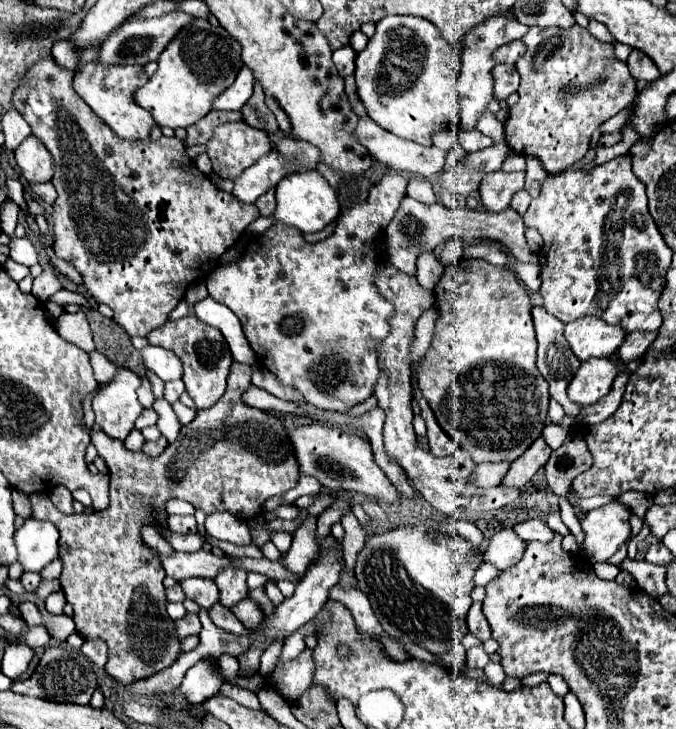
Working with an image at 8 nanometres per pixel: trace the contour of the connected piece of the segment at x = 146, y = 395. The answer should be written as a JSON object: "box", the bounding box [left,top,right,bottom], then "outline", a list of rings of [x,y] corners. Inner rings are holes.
{"box":[138,376,154,408],"outline":[[[142,376],[142,386],[138,388],[138,400],[144,408],[152,408],[152,402],[154,402],[154,396],[152,396],[152,390],[150,390],[150,384],[148,380]]]}

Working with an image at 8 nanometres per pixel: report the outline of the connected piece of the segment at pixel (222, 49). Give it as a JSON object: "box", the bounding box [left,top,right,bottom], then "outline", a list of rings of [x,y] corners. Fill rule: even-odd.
{"box":[134,18,244,128],"outline":[[[194,18],[190,24],[190,42],[188,26],[184,26],[160,54],[158,70],[134,92],[134,102],[148,110],[160,128],[188,128],[204,118],[212,110],[212,100],[236,80],[244,66],[240,50],[238,40],[222,26],[212,26],[208,20]]]}

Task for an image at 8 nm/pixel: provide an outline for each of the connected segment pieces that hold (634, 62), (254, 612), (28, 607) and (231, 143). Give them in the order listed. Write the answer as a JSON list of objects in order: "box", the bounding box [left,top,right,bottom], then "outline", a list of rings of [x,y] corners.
[{"box":[626,50,660,84],"outline":[[[632,50],[626,64],[628,64],[630,74],[634,76],[634,80],[638,80],[640,84],[650,84],[650,82],[660,78],[660,72],[658,72],[656,64],[652,64],[652,60],[640,50]]]},{"box":[230,598,264,630],"outline":[[[248,598],[240,600],[240,602],[234,604],[230,610],[232,610],[232,612],[246,624],[248,630],[252,630],[258,622],[264,620],[264,616],[262,616],[262,612],[258,610],[258,606],[256,606],[252,600],[248,600]]]},{"box":[18,602,46,626],"outline":[[[20,602],[18,608],[20,608],[22,618],[26,620],[28,626],[46,626],[44,614],[40,612],[40,608],[34,602]]]},{"box":[206,122,272,180],"outline":[[[226,122],[214,128],[206,148],[214,172],[232,180],[260,160],[260,156],[264,156],[272,144],[266,132],[256,130],[246,122]]]}]

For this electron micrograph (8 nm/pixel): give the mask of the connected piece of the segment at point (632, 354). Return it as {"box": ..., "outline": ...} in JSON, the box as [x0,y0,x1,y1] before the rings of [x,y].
{"box":[618,332,656,364],"outline":[[[630,332],[624,338],[624,342],[622,342],[620,350],[618,350],[620,360],[624,360],[624,364],[628,364],[630,360],[642,358],[654,338],[656,338],[656,332]]]}

